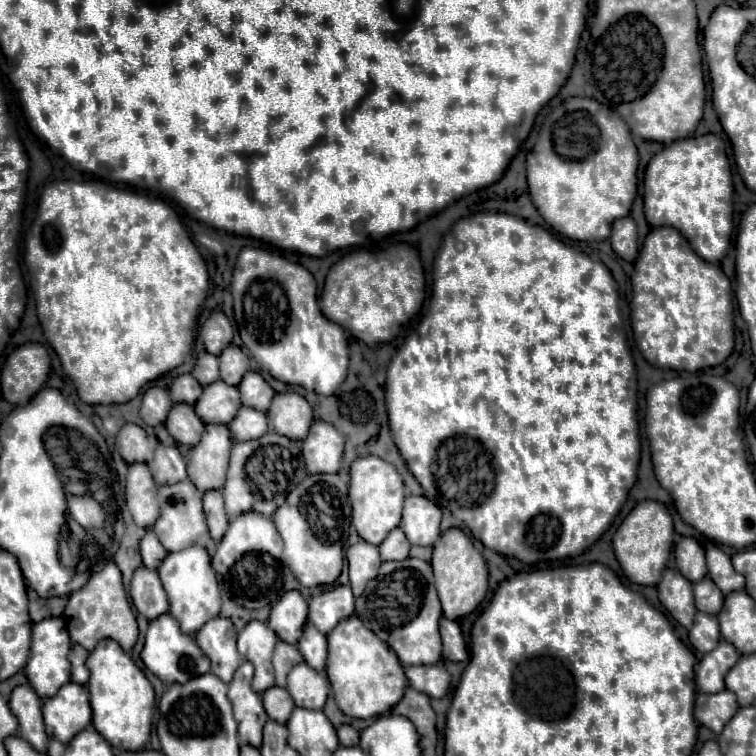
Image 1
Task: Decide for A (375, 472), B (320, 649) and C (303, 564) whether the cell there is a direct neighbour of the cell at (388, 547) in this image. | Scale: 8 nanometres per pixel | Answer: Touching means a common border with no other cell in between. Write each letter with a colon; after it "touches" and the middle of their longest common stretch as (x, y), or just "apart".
A: touches (387, 535)
B: apart
C: apart

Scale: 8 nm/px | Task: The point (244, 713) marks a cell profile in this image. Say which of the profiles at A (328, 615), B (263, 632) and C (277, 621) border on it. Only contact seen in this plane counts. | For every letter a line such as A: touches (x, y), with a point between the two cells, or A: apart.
A: apart
B: touches (252, 676)
C: apart

